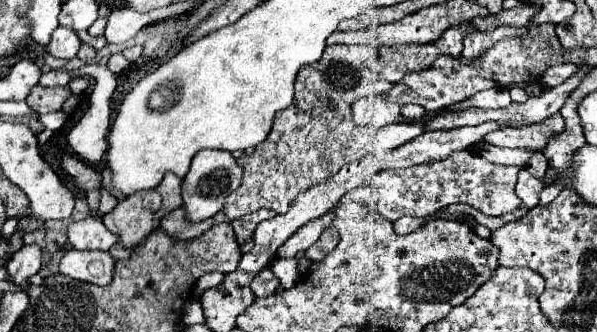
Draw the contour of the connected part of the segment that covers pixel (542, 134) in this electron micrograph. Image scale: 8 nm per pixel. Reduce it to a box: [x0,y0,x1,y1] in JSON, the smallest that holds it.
[484,114,564,150]

